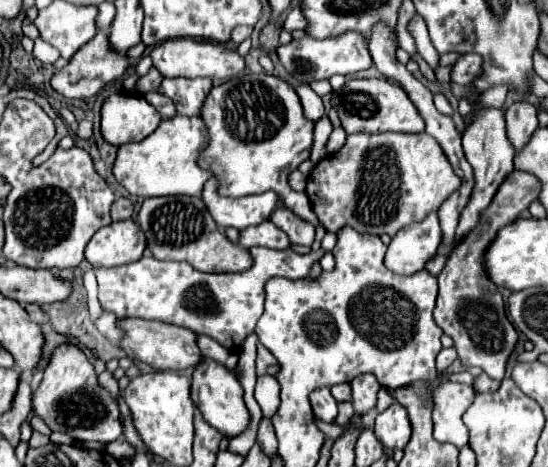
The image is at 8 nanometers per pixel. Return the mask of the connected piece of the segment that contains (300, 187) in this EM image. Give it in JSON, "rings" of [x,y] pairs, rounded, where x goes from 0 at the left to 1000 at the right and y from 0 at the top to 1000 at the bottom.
{"rings":[[[542,362],[527,375],[526,390],[538,409],[553,411],[558,403],[560,379]]]}

